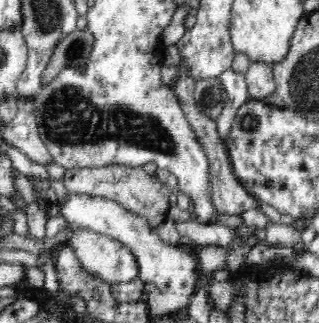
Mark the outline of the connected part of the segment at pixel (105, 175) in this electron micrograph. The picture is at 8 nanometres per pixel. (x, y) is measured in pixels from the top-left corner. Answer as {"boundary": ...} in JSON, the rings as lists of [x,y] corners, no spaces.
{"boundary":[[[104,165],[103,167],[98,168],[69,168],[66,169],[62,182],[70,193],[88,193],[91,197],[105,197],[106,199],[115,201],[124,209],[145,217],[145,219],[149,221],[149,224],[154,228],[166,219],[166,215],[171,206],[169,195],[171,195],[173,189],[159,182],[154,174],[147,174],[142,166]]]}

